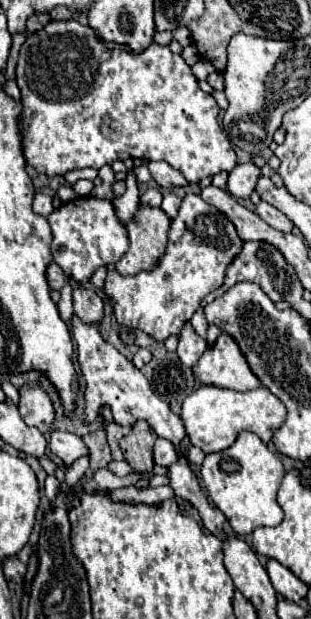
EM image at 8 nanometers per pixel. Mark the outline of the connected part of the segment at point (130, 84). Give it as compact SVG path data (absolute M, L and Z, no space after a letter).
M69 19L69 21L49 21L41 31L27 33L27 39L21 45L19 63L17 63L17 85L21 89L23 123L25 123L25 131L27 131L27 135L25 135L25 159L39 173L45 173L49 177L63 175L63 173L73 171L73 169L85 169L85 167L99 169L99 167L103 167L107 163L113 163L117 159L123 161L127 157L133 157L133 159L145 159L145 161L167 161L171 167L179 169L189 183L197 183L199 179L213 177L213 175L217 175L221 171L231 173L233 167L237 165L235 149L229 143L229 139L225 137L225 133L223 133L223 129L221 129L221 125L217 121L217 115L219 115L217 101L209 93L201 91L201 87L197 83L197 77L191 73L191 67L183 61L181 55L173 55L167 45L161 45L161 43L153 41L147 49L143 49L139 53L131 53L131 51L123 49L121 45L99 37L89 25L81 25L75 19Z

